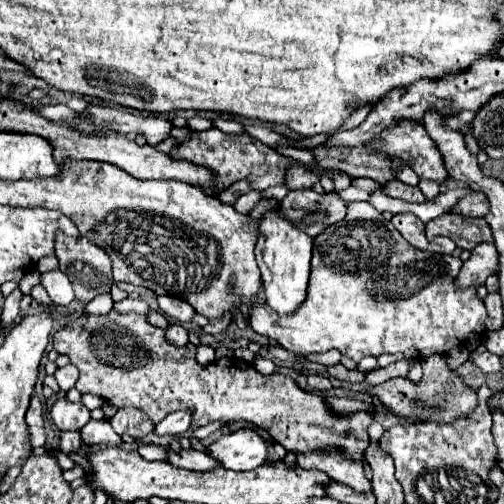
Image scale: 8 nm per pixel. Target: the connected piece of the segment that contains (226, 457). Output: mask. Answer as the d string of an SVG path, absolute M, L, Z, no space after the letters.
M239 428L225 434L215 444L209 446L209 454L223 462L229 470L255 470L263 466L269 458L271 440L257 434L253 428Z

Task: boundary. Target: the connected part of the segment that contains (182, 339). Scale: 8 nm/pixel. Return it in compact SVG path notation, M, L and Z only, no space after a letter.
M169 324L169 328L165 330L165 336L167 336L167 342L173 344L173 346L183 346L183 344L189 342L187 330L179 324Z

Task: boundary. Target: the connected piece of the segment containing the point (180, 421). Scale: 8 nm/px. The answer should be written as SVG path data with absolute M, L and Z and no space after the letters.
M177 410L167 414L159 424L155 424L155 434L157 436L177 436L187 432L191 426L191 414L187 414L187 410Z

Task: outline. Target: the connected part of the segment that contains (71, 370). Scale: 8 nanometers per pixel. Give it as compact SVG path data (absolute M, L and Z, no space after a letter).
M67 364L67 366L55 370L55 378L57 378L61 390L67 392L69 388L75 386L75 382L77 382L77 378L79 378L79 370L77 370L73 364Z

